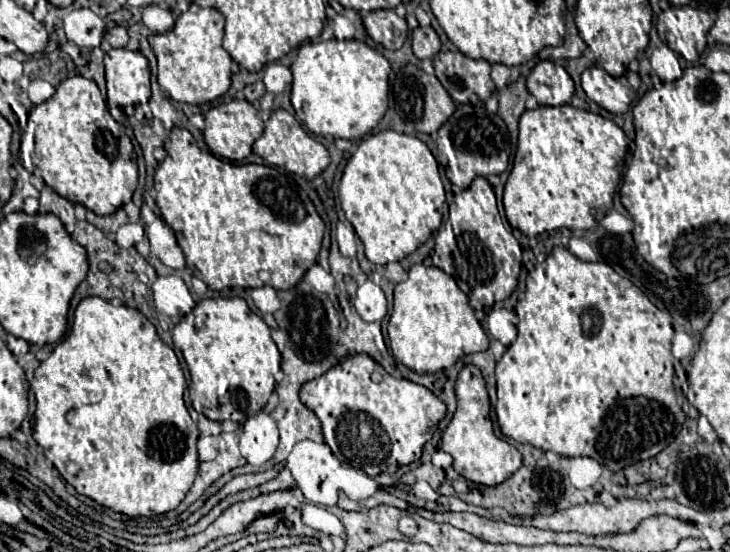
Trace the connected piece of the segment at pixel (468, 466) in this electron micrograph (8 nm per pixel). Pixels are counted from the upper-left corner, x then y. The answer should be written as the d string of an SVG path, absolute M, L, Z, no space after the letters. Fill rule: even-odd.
M466 364L460 370L456 380L456 398L458 408L452 416L452 422L442 434L442 450L454 458L454 470L466 480L484 486L496 486L504 482L522 466L522 454L512 444L496 438L490 420L490 408L486 410L486 402L490 402L486 382L474 364Z

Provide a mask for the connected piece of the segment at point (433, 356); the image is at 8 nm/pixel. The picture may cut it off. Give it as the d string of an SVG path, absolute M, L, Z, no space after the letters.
M414 264L408 270L408 278L404 282L396 284L396 288L394 288L394 310L392 310L392 316L388 322L388 336L390 336L390 350L392 350L394 358L420 374L422 372L434 374L442 368L450 368L464 354L482 352L488 348L488 338L486 338L482 326L478 324L474 310L468 304L468 296L458 288L454 278L448 278L448 274L444 274L436 266L426 268L422 264Z

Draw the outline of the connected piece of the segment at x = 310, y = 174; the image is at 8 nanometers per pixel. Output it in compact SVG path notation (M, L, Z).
M282 108L272 110L272 116L266 122L264 134L254 142L254 148L252 150L258 156L262 156L268 164L282 166L288 172L300 174L300 176L304 176L308 180L312 180L314 176L318 176L330 164L328 150L318 140L310 138L310 134L304 130L304 126L290 112L286 112Z

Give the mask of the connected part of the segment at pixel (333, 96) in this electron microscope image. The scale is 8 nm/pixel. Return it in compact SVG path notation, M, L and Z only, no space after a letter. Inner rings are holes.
M326 40L326 42L306 42L298 48L298 56L290 66L294 74L292 82L292 106L296 110L298 120L306 124L306 128L314 134L360 140L370 130L378 126L386 108L388 108L390 62L366 42L360 40Z

